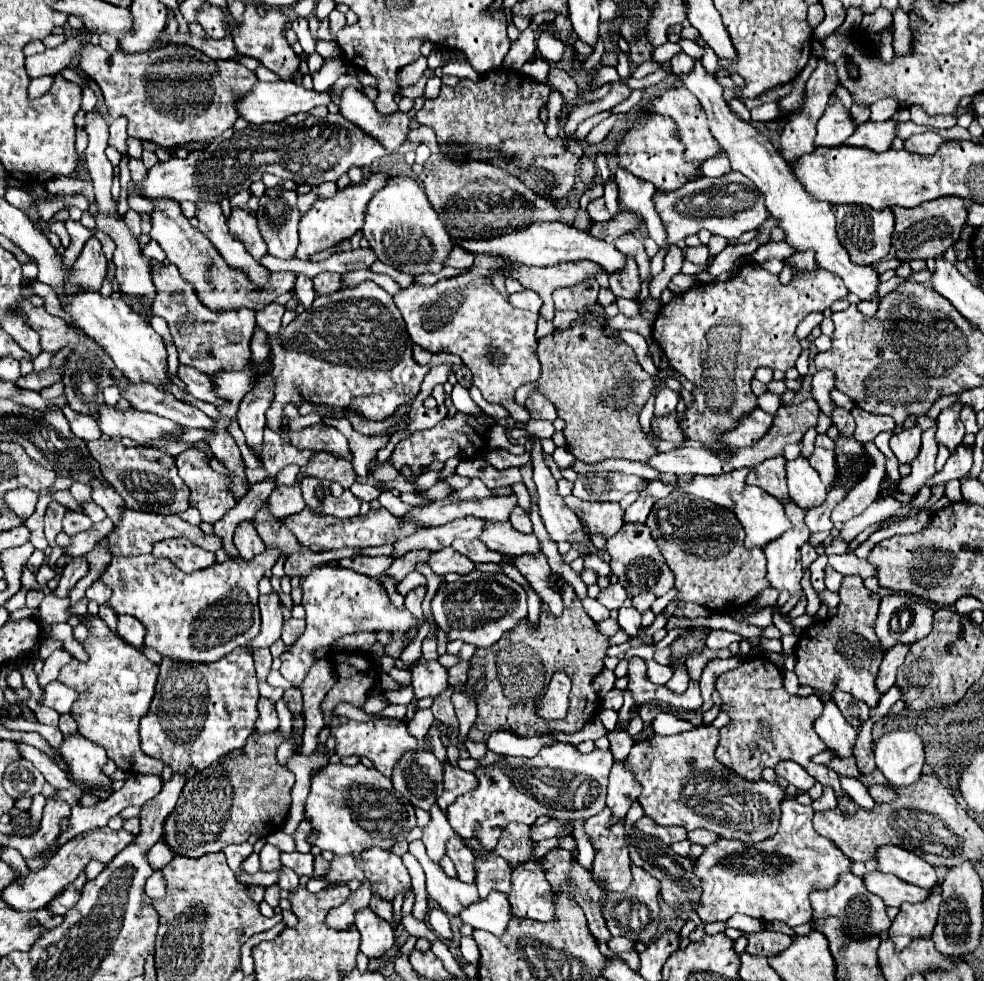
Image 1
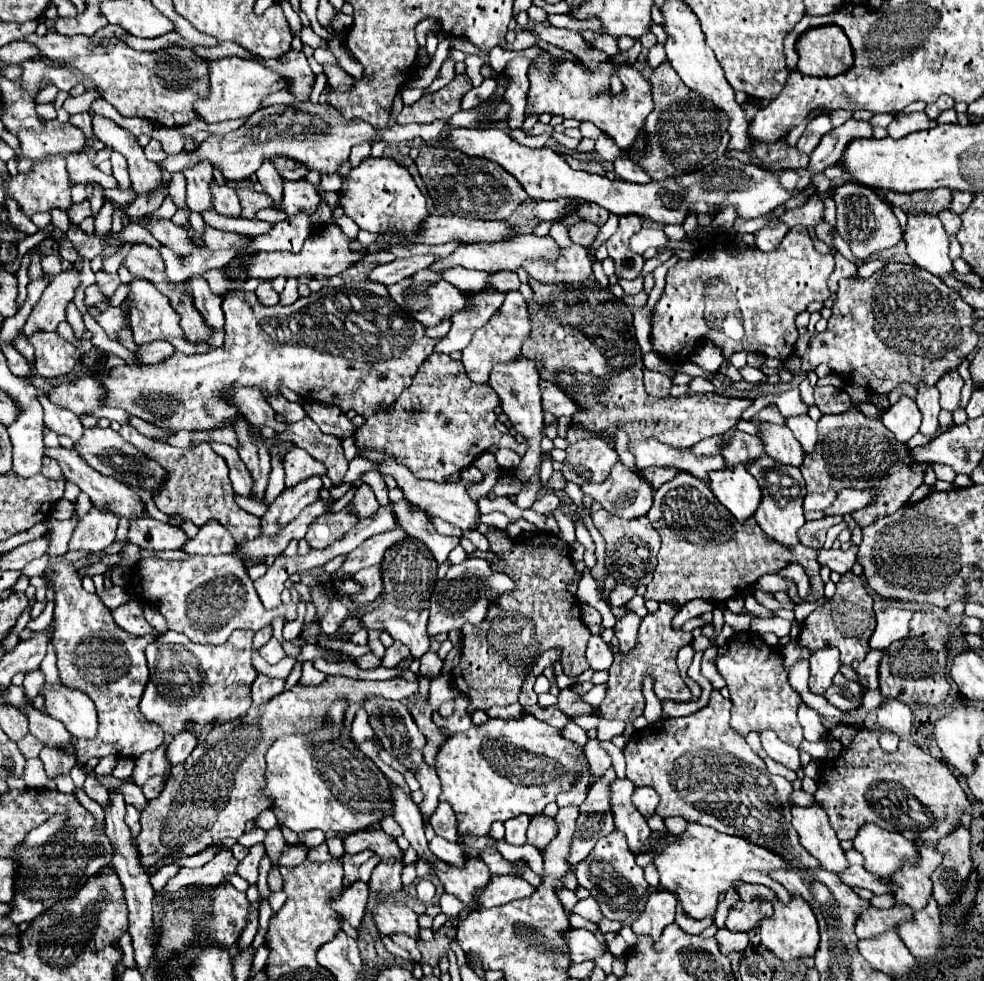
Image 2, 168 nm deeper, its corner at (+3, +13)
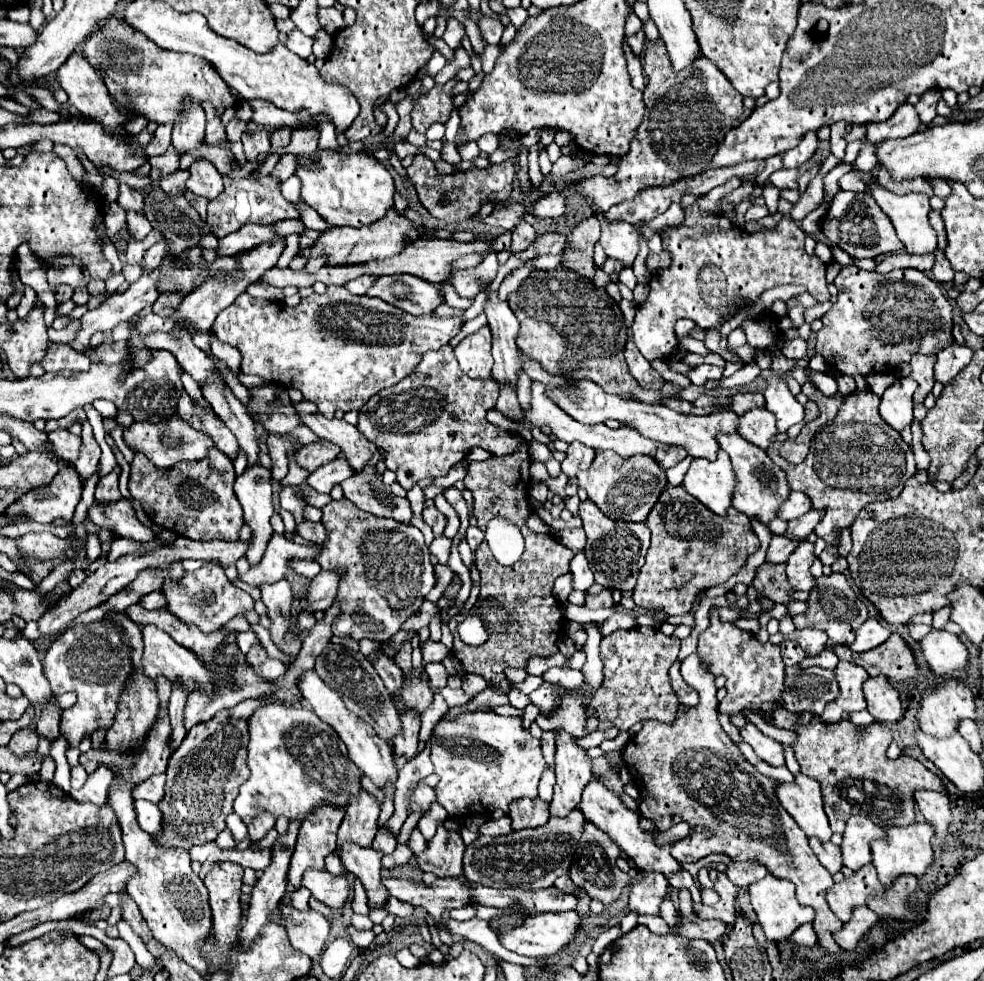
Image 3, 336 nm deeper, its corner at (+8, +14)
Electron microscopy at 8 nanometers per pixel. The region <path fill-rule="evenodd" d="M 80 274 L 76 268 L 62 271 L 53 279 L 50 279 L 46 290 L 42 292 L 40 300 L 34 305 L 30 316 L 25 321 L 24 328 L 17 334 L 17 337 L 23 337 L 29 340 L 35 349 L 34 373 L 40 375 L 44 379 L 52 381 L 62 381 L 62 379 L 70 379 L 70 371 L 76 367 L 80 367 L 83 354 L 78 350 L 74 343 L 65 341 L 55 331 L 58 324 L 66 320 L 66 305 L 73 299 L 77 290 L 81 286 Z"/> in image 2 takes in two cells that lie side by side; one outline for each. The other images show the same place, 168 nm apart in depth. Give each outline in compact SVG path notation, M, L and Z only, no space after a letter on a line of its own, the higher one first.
M72 268L50 279L17 337L29 340L34 333L55 332L58 324L66 320L66 305L81 286L80 278L78 270Z
M39 332L29 338L35 349L34 373L44 379L70 379L70 371L80 367L83 354L74 343L65 341L56 332Z

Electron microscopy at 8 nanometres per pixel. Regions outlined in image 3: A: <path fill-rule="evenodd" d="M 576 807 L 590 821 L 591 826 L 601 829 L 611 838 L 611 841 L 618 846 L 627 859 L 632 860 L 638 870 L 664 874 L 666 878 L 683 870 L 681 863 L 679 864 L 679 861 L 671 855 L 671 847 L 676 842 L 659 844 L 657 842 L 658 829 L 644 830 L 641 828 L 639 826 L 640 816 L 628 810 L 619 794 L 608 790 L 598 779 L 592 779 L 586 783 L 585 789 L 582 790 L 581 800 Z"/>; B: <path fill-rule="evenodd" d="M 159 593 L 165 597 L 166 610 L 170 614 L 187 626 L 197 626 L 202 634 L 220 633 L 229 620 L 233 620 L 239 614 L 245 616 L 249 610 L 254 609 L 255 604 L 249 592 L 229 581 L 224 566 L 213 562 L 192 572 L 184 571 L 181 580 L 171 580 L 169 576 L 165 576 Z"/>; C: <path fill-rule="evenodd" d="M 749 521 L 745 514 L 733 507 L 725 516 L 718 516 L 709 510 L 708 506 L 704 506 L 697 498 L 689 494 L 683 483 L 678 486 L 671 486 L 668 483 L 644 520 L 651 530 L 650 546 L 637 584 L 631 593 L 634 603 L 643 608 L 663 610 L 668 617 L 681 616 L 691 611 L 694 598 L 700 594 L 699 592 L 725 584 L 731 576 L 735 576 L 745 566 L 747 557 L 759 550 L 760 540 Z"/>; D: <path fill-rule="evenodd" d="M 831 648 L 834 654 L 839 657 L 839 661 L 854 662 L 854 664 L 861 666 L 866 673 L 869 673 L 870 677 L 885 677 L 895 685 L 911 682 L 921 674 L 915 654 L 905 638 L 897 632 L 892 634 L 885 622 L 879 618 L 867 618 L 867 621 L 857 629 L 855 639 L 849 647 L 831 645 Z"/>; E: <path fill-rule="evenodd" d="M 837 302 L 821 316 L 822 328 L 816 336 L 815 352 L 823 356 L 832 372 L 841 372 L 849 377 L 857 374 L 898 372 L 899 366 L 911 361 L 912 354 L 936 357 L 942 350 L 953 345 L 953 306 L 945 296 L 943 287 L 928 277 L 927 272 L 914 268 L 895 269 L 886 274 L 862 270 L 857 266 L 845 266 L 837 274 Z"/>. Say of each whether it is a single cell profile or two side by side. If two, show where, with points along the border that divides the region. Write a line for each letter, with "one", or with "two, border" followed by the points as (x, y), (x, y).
A: one
B: one
C: one
D: two, border (891, 633), (886, 640), (873, 649), (858, 652), (848, 648)
E: one

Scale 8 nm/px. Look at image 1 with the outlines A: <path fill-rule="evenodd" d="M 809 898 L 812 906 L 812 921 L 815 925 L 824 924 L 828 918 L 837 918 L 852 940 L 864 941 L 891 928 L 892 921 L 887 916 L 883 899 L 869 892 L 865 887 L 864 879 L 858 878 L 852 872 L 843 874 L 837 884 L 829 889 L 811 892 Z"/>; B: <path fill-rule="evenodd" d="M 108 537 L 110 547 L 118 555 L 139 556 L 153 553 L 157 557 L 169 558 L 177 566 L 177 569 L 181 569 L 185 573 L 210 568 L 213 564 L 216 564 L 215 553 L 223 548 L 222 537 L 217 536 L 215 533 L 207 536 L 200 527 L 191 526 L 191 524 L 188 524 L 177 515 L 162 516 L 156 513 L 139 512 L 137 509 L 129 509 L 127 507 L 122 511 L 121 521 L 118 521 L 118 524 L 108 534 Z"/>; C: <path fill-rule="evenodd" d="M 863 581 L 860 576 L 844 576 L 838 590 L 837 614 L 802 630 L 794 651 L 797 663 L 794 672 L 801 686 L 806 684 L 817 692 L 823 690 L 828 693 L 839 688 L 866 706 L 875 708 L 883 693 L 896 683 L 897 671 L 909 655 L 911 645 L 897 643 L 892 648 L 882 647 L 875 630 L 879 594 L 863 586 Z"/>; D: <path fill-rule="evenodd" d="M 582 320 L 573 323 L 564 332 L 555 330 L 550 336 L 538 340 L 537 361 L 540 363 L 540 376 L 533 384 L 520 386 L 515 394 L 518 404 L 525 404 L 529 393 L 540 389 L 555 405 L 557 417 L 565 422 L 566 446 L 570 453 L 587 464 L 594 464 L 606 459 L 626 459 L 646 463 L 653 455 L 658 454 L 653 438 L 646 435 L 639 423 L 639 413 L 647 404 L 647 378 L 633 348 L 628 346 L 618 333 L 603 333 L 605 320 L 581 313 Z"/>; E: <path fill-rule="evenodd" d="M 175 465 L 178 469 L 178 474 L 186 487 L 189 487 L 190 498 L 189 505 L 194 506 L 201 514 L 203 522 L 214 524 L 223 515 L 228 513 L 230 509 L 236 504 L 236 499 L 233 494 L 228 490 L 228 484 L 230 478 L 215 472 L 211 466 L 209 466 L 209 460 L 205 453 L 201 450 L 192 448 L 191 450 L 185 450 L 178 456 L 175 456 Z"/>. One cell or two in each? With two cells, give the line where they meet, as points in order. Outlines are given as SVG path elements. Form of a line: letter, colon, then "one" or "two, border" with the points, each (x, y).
A: one
B: two, border (152, 552), (152, 546), (158, 540), (183, 537), (199, 547), (214, 553)
C: two, border (885, 649), (875, 679), (875, 687), (882, 693)
D: one
E: one

